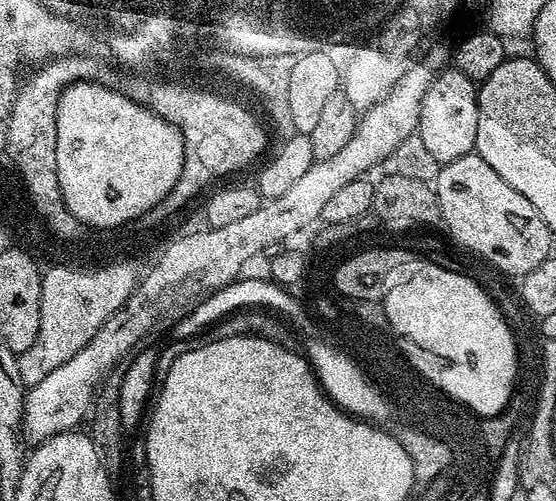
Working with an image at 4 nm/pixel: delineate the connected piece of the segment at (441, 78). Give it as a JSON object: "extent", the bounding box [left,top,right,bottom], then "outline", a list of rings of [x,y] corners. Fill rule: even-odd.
{"extent":[416,68,479,164],"outline":[[[446,68],[435,76],[431,88],[427,88],[427,96],[423,96],[423,108],[419,108],[416,133],[441,164],[474,153],[479,132],[477,88],[478,83],[463,72],[456,68]]]}

